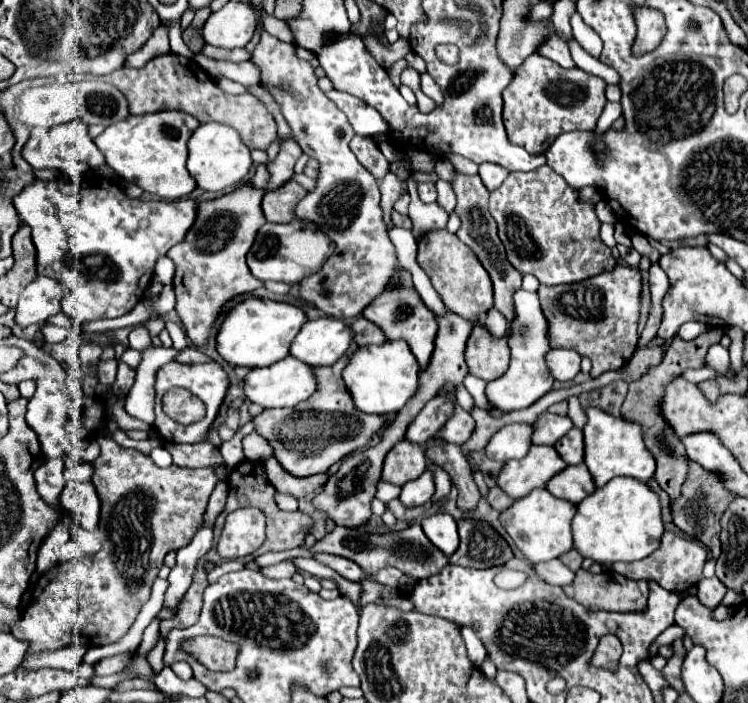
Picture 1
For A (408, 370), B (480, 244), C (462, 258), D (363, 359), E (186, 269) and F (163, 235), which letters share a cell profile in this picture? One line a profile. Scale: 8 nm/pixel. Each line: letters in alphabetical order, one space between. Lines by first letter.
A D
B
C
E
F

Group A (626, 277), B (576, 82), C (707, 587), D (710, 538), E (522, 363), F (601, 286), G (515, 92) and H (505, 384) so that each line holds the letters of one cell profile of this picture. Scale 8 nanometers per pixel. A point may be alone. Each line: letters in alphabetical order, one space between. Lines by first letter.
A F
B G
C
D
E H

